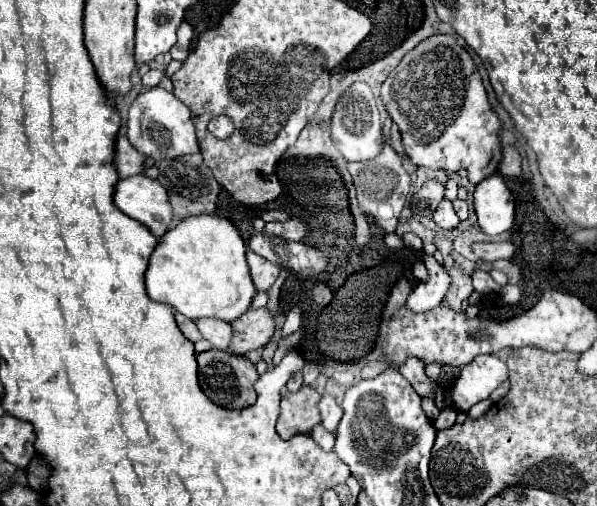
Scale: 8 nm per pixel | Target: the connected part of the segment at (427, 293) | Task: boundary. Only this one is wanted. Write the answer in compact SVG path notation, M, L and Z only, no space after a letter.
M422 253L422 263L426 265L428 269L428 275L430 275L430 281L422 281L416 285L416 289L410 293L408 297L408 307L412 311L430 311L432 307L440 305L440 301L444 299L452 279L450 279L450 273L446 269L446 265L438 263L434 259L434 255L426 255Z

